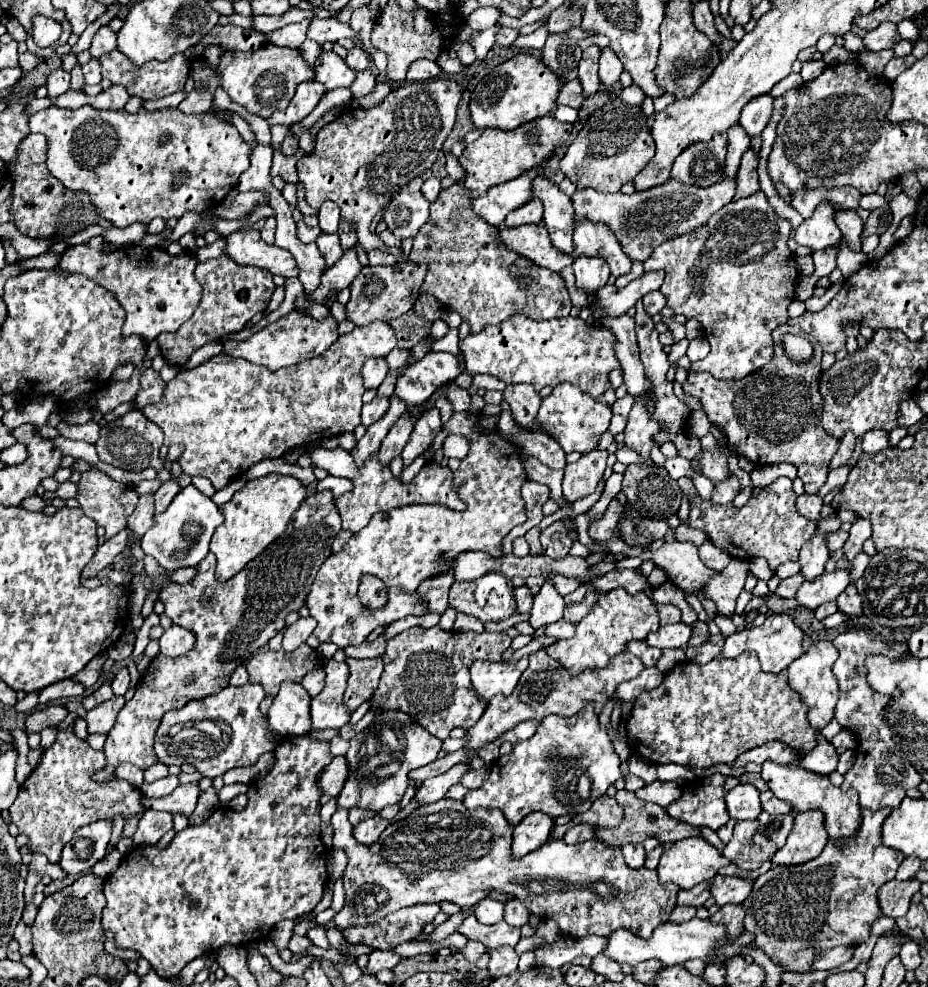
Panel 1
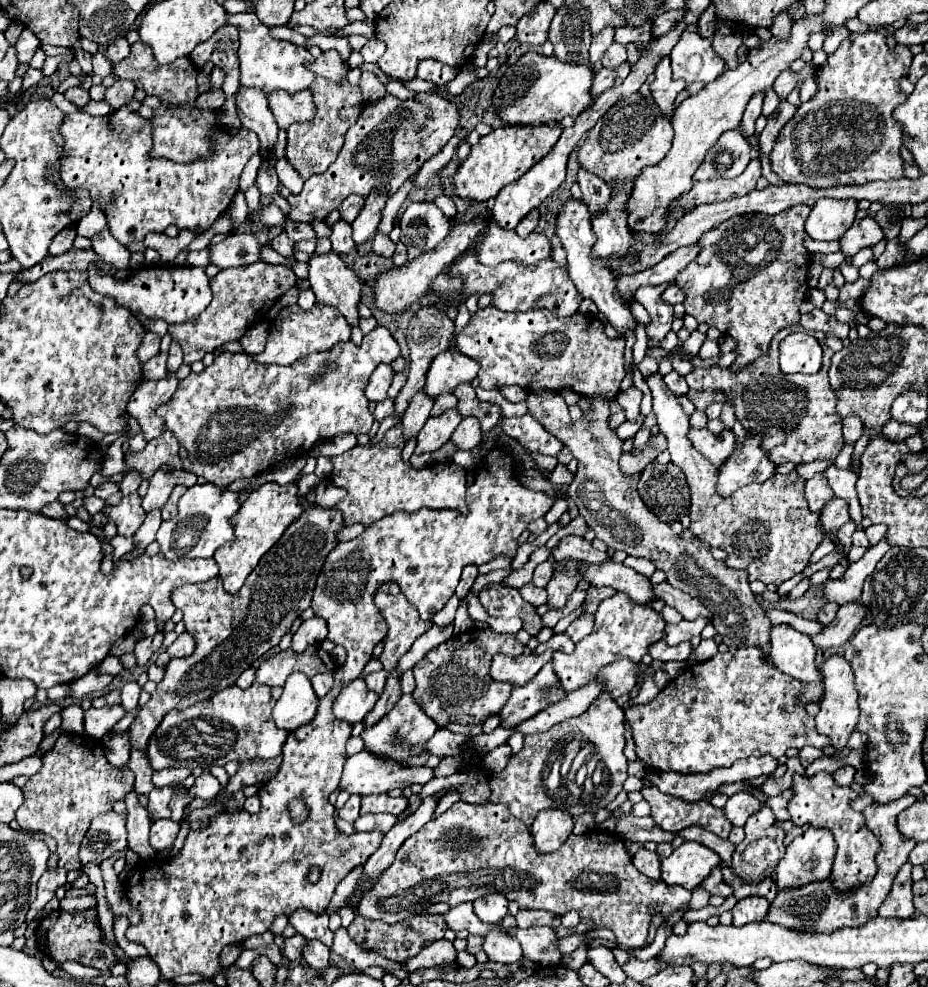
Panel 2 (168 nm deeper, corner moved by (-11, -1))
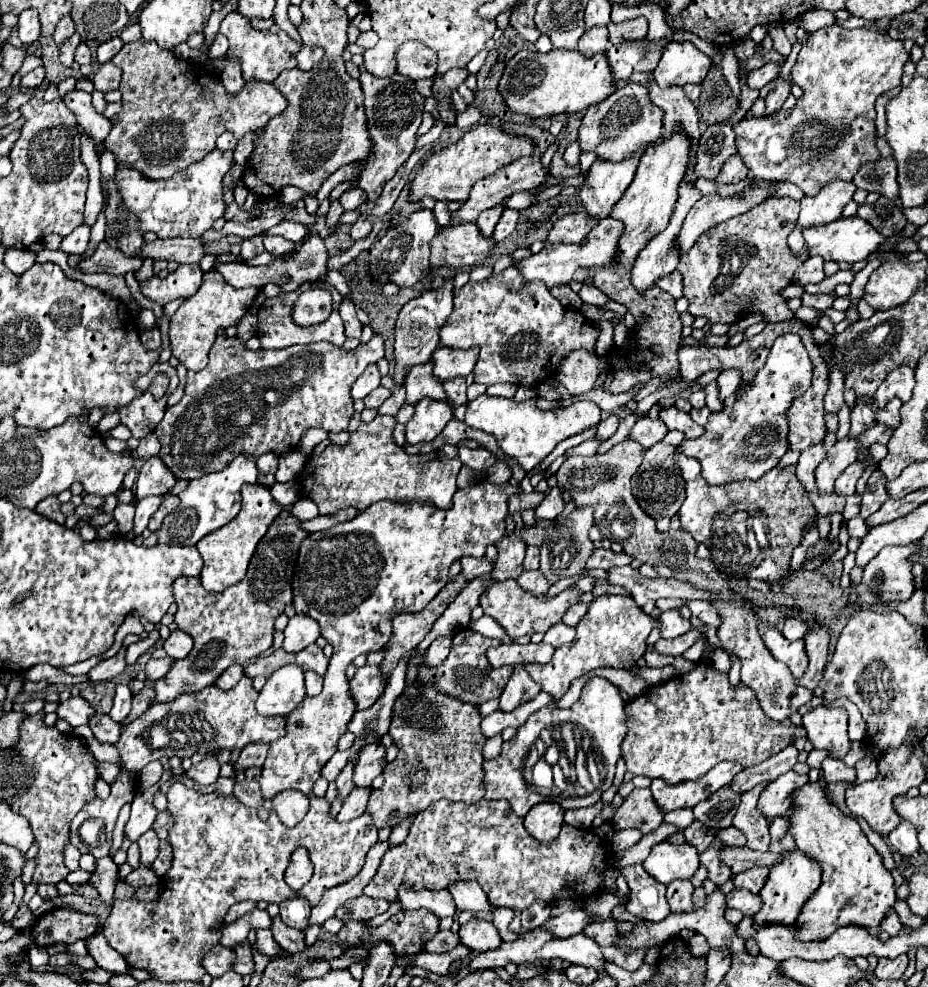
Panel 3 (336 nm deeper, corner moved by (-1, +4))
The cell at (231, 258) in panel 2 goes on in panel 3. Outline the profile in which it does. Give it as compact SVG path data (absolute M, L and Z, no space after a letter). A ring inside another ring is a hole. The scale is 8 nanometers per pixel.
M169 238L169 240L155 240L145 242L141 248L141 256L151 256L153 260L175 260L179 264L193 264L201 262L205 256L207 244L201 238Z

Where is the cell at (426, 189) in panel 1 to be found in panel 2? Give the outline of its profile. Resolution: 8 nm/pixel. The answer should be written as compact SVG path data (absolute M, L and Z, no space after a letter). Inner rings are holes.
M441 195L441 197L435 199L435 205L445 213L445 217L449 217L449 219L455 219L457 217L457 209L455 209L455 203L451 201L451 197Z

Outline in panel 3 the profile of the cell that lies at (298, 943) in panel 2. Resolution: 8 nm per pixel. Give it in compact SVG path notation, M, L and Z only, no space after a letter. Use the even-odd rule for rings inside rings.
M257 930L257 950L261 954L275 956L281 950L281 946L277 946L277 942L273 942L273 934L269 930Z

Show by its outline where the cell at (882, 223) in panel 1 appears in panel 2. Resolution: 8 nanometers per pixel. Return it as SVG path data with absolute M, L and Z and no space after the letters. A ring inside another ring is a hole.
M885 205L877 215L875 221L879 223L879 227L883 229L887 239L895 239L901 231L901 223L905 219L903 207L901 205Z

